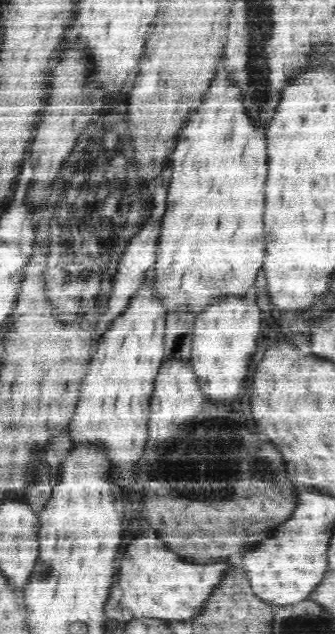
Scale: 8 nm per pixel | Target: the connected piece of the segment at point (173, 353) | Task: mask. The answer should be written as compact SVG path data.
M183 310L167 316L163 338L165 360L177 359L181 363L189 364L192 357L193 320L195 314Z

